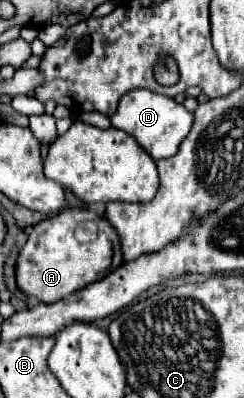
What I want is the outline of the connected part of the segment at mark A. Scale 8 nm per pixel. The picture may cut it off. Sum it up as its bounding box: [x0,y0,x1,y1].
[17,209,117,303]

